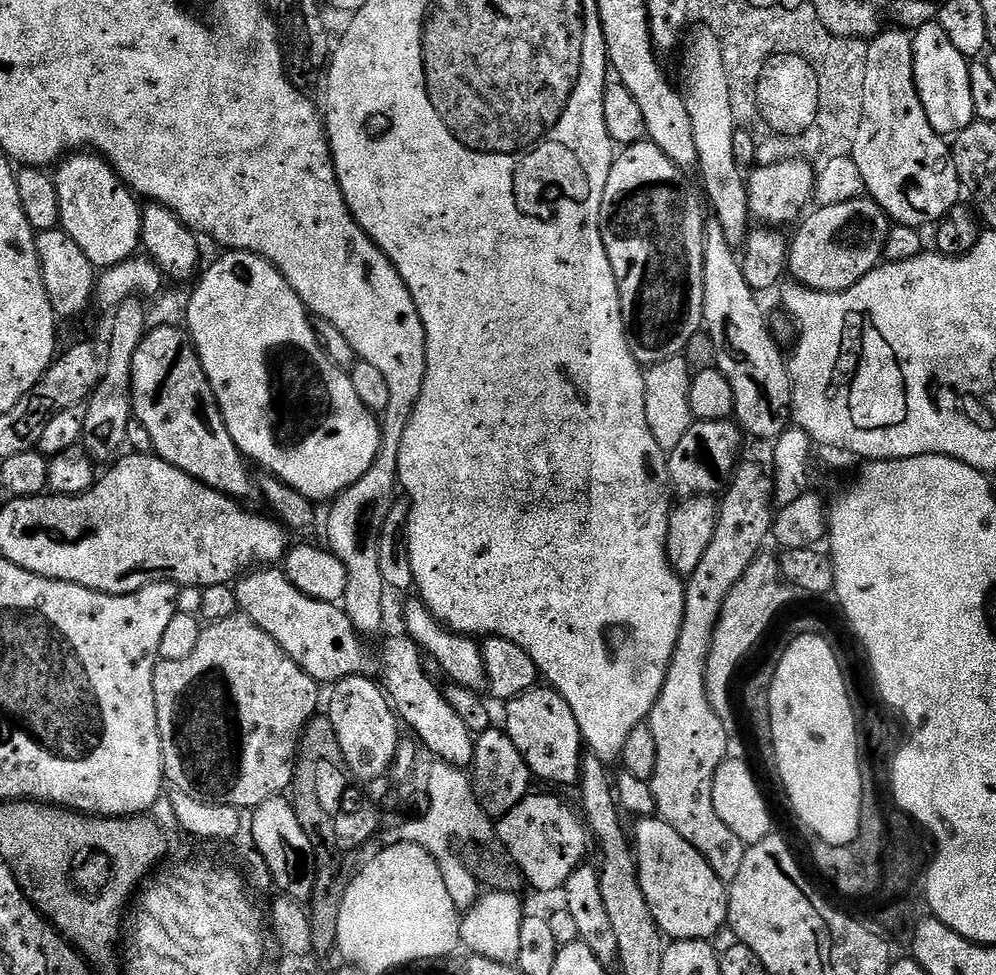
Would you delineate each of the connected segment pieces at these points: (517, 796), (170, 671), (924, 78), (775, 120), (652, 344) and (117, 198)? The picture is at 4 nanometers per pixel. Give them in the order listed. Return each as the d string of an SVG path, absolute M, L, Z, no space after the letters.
M493 726L477 735L475 741L475 754L470 765L473 793L482 810L498 820L529 795L532 775L522 754L518 753L518 748L502 728Z
M237 614L226 618L222 622L217 624L208 624L207 627L203 629L198 638L198 644L194 647L194 652L190 654L189 657L182 658L181 661L168 661L161 659L156 665L154 670L154 702L156 703L156 709L158 710L158 734L162 738L162 762L164 763L164 778L165 781L173 789L181 791L182 793L189 795L190 798L198 799L204 801L205 804L221 804L222 806L236 807L241 810L253 810L259 807L260 804L266 802L272 797L279 797L281 794L287 793L292 786L293 772L295 770L297 761L297 749L300 747L300 738L304 735L304 727L307 726L309 720L313 716L317 715L319 706L322 704L322 696L320 700L321 689L318 687L315 680L310 678L310 674L306 674L300 667L298 667L283 650L278 646L278 642L274 642L274 638L270 638L270 634L266 634L261 628L258 627L254 622L250 622L248 617L243 614Z
M933 22L915 29L912 37L914 50L914 82L918 90L918 98L922 98L922 106L926 110L926 118L930 118L930 126L940 136L945 138L955 137L956 133L966 130L976 120L974 114L974 101L970 98L970 74L968 73L969 61L950 43L946 30L938 22Z
M794 54L770 58L770 62L762 66L762 74L758 78L756 106L759 115L774 131L797 138L812 127L817 117L819 85L814 66L810 66L806 58Z
M645 138L636 144L621 147L615 153L610 178L606 178L606 190L602 194L602 242L618 282L626 342L630 346L630 354L634 354L641 366L651 366L681 355L685 351L683 348L695 338L696 331L701 331L704 323L702 246L706 204L697 185L692 185L688 176L685 169L670 162L670 158L666 158L658 146Z
M72 154L59 161L56 170L54 179L58 190L60 227L78 242L82 254L86 254L98 270L113 268L133 259L142 248L141 205L107 160L99 154Z

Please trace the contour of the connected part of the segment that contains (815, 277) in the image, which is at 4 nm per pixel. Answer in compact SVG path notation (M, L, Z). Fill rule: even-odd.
M867 195L834 206L817 207L815 211L809 211L803 217L805 220L801 222L796 237L791 237L787 271L795 283L810 290L850 290L850 286L866 278L866 274L879 268L884 260L884 243L890 227L888 215Z

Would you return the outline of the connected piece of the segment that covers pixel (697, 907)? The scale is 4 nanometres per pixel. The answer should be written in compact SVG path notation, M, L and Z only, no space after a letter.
M646 816L635 821L636 836L634 832L634 851L638 878L642 886L642 894L646 894L646 902L650 906L650 914L654 914L654 922L669 941L677 940L703 940L711 941L713 936L725 931L728 922L728 888L725 881L714 874L710 862L674 830L664 820L656 816Z

